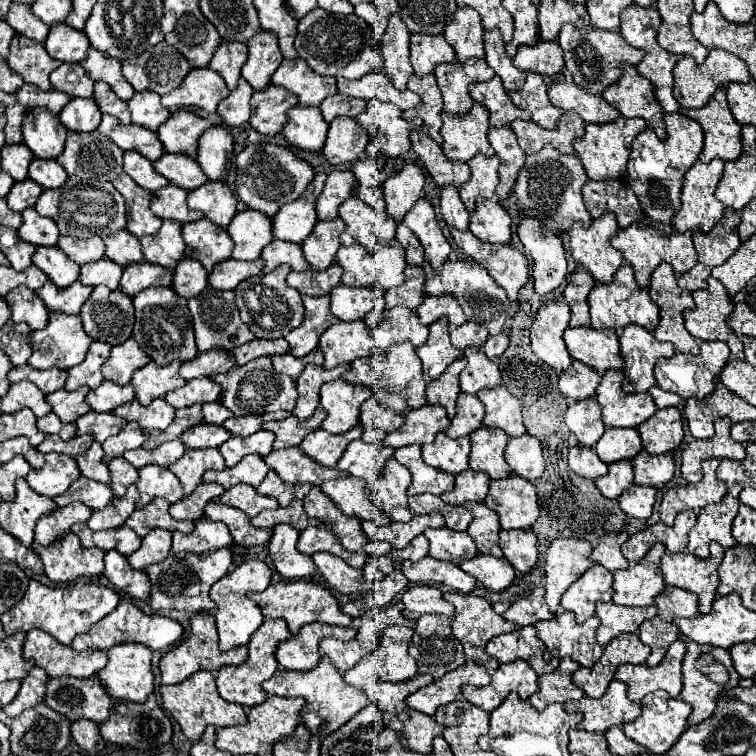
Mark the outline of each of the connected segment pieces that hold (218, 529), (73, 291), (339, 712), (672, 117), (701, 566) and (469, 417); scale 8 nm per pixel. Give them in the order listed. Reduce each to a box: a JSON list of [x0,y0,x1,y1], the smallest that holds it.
[[172,518,234,554],[34,280,92,314],[262,656,368,740],[626,112,704,224],[662,544,724,614],[446,394,484,438]]

